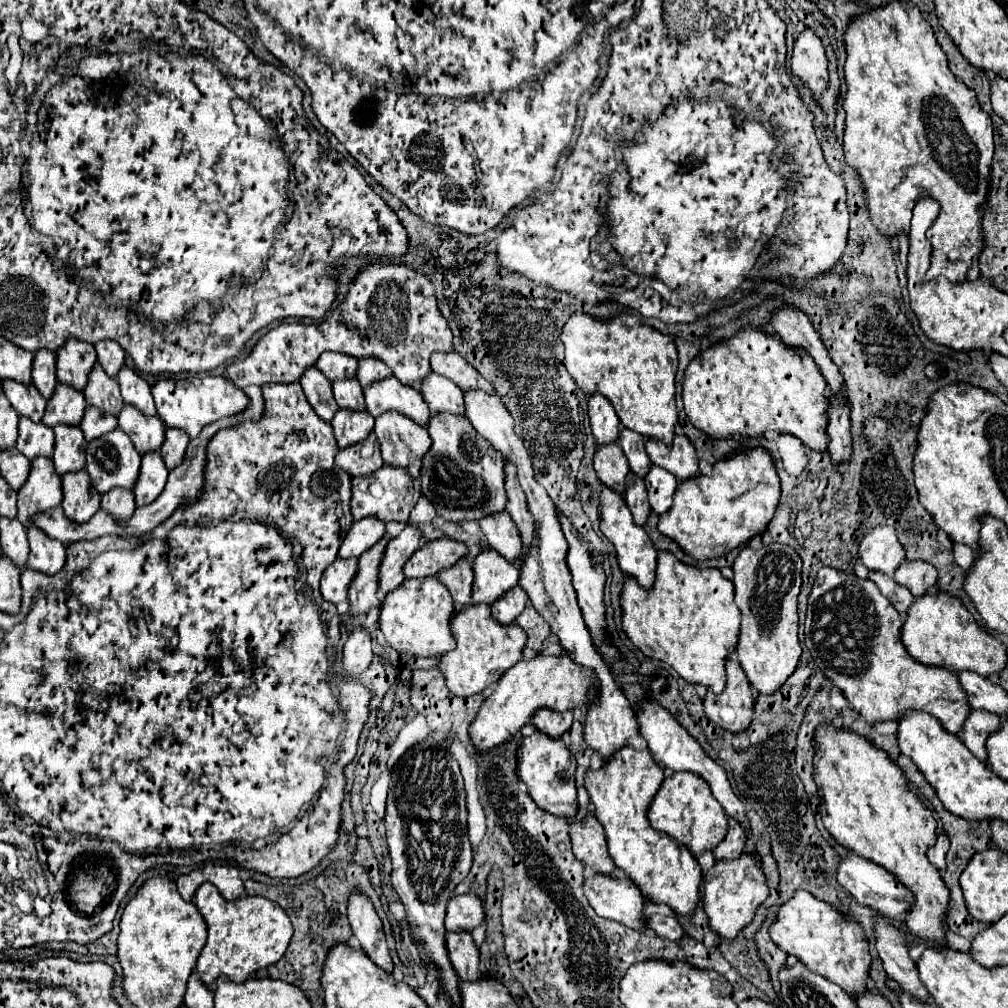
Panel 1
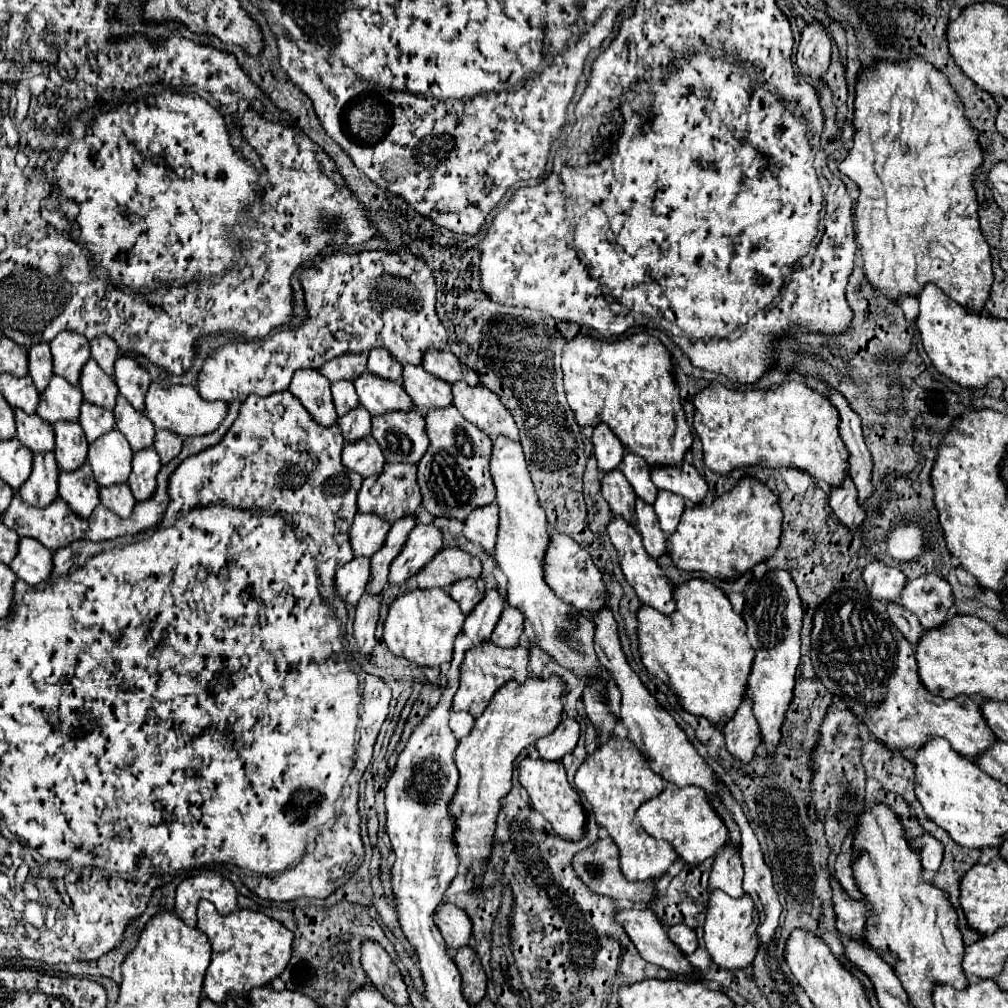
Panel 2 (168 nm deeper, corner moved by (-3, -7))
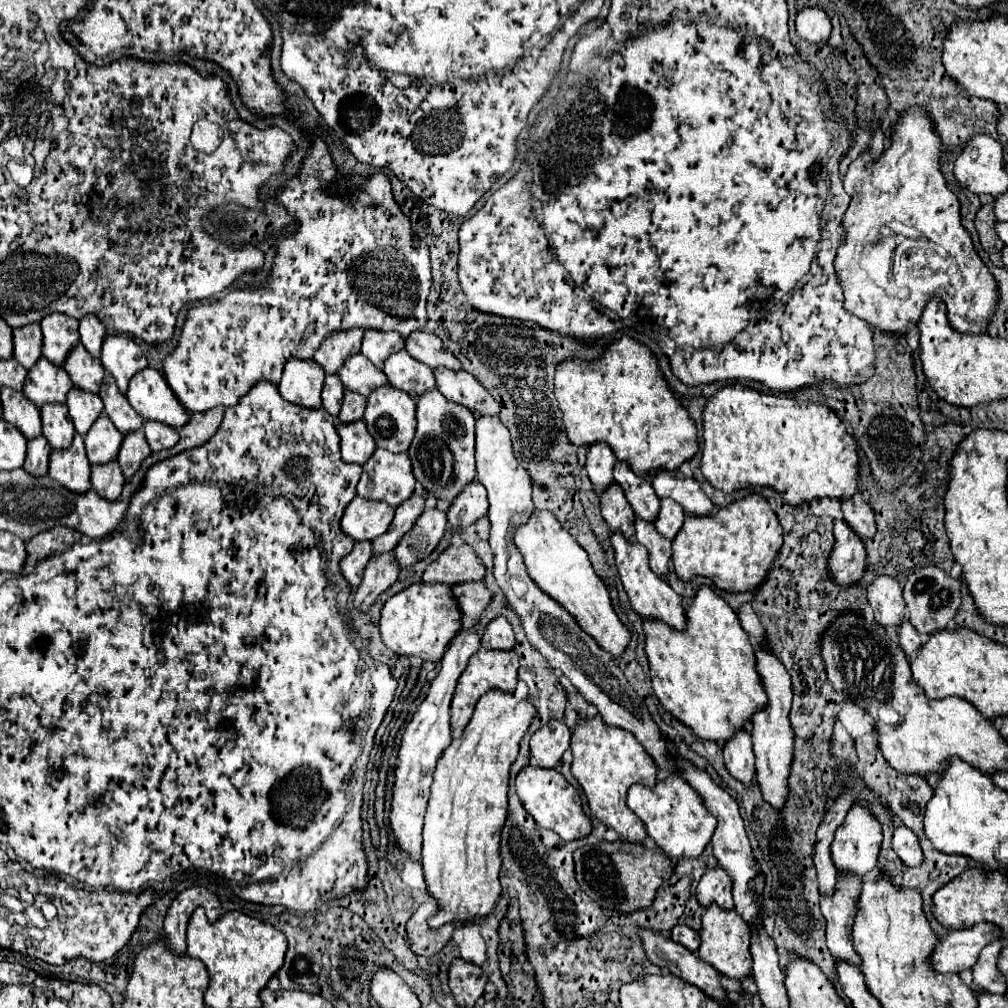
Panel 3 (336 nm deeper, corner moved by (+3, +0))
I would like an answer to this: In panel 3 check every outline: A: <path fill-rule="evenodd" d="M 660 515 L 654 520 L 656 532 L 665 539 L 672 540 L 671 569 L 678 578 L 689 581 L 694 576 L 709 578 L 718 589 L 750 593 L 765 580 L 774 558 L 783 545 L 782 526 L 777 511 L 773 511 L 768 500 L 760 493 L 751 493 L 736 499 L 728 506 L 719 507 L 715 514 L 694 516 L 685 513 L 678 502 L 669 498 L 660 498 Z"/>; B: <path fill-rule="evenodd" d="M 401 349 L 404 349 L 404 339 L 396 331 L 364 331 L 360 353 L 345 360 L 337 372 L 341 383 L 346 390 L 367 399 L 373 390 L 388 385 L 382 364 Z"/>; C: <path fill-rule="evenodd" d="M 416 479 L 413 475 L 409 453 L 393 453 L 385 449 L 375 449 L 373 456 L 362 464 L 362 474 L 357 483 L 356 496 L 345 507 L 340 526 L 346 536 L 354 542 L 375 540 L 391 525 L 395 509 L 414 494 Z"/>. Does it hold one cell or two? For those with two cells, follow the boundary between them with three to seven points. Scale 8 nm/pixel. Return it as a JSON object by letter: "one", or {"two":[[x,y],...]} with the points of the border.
{"A":{"two":[[686,513],[680,527],[672,541]]},"B":{"two":[[360,353],[371,362],[381,369]]},"C":{"two":[[356,495],[367,499],[385,501],[394,509]]}}

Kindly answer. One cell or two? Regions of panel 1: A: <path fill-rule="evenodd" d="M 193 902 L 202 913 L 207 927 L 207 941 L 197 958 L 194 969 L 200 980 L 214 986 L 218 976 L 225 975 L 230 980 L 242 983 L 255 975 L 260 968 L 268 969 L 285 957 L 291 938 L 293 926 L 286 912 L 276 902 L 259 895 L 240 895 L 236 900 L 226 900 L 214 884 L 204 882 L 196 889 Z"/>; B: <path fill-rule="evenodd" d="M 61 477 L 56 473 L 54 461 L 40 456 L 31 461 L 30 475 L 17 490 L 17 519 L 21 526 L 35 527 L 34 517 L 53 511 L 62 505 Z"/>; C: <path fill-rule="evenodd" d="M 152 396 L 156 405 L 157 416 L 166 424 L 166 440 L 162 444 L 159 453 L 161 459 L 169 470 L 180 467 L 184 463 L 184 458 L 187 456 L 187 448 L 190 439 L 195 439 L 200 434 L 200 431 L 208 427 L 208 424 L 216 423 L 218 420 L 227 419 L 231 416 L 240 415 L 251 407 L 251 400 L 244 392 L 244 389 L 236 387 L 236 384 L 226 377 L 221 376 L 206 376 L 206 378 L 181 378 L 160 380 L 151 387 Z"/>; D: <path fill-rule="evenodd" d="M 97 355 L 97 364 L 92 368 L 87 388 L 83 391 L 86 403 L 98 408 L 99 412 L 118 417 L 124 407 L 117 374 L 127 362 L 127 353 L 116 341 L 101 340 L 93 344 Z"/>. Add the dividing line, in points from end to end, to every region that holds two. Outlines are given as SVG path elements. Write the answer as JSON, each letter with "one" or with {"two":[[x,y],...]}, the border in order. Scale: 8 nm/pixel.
{"A":"one","B":"one","C":{"two":[[167,428],[179,428],[189,439]]},"D":{"two":[[97,363],[110,377],[116,379]]}}

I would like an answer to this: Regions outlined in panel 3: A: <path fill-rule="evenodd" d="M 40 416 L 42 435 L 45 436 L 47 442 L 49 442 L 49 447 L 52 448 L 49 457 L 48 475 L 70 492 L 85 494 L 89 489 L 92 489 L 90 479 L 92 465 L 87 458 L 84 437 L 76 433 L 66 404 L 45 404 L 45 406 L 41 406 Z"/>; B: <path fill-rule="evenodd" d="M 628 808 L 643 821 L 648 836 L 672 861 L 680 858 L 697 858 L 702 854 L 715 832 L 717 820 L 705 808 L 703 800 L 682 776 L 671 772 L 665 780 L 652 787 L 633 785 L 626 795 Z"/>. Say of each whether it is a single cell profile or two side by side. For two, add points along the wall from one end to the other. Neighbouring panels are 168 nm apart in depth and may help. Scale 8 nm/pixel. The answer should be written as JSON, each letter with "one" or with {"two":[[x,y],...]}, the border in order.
{"A":{"two":[[76,433],[68,447],[52,450]]},"B":"one"}

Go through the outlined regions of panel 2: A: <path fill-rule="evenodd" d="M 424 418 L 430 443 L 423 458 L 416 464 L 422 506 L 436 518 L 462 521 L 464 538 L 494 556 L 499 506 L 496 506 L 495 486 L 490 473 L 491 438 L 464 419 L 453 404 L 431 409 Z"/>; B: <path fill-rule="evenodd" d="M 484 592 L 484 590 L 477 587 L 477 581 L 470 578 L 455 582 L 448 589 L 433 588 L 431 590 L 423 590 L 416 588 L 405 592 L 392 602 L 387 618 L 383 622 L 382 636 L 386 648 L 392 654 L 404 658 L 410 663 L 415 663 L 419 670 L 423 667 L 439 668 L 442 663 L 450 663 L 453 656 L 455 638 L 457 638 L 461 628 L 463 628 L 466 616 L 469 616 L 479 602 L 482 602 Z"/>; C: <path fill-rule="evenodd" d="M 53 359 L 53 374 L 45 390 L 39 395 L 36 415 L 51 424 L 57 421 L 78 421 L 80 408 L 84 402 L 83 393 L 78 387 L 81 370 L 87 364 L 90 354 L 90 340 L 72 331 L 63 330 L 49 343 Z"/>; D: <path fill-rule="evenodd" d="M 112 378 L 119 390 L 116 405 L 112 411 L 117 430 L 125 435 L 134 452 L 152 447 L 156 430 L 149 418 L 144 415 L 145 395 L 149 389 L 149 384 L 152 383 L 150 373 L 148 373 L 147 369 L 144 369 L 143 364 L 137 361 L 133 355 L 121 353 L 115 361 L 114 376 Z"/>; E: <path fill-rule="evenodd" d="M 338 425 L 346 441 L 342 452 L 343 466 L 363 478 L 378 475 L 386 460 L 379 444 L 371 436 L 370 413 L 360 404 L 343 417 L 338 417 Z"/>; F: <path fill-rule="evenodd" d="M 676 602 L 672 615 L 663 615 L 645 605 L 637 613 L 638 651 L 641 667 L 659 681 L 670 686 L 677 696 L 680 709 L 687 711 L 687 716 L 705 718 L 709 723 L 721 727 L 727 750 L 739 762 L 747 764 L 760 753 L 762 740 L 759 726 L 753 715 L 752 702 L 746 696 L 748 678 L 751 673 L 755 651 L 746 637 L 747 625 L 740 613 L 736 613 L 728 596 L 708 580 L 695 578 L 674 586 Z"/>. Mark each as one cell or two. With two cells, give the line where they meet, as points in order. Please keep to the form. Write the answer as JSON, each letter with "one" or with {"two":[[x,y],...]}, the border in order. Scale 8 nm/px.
{"A":{"two":[[494,502],[477,506],[463,521]]},"B":{"two":[[447,589],[448,595],[465,616]]},"C":{"two":[[53,374],[58,374],[68,382],[77,385]]},"D":{"two":[[119,394],[133,407],[143,412]]},"E":{"two":[[370,434],[357,440],[346,442]]},"F":{"two":[[745,695],[732,717],[721,727]]}}

